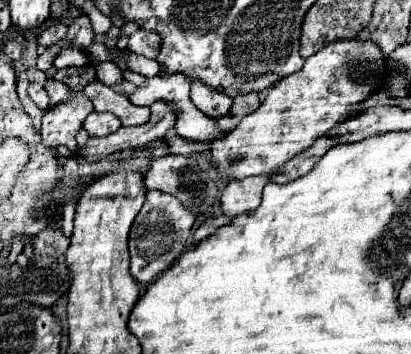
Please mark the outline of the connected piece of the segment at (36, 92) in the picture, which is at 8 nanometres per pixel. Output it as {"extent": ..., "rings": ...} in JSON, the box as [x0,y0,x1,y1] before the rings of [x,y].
{"extent":[28,83,48,111],"rings":[[[30,83],[30,87],[28,87],[28,95],[30,95],[30,99],[32,99],[42,111],[48,109],[48,95],[46,95],[46,91],[42,89],[42,85],[38,85],[38,83]]]}

